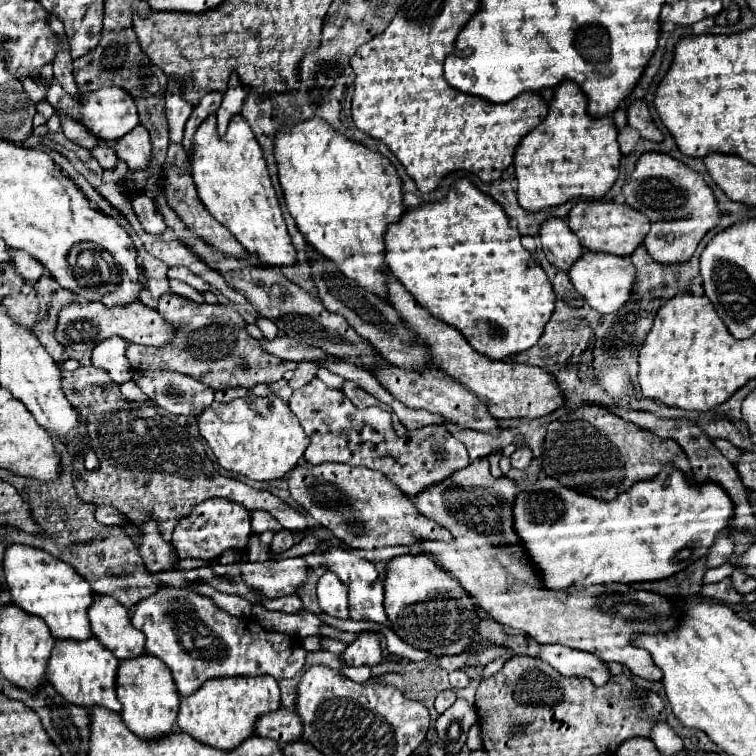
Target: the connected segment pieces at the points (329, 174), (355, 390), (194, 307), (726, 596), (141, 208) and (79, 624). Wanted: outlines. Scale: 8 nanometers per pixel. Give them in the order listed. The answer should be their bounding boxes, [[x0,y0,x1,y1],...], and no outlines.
[[274,119,404,297],[342,381,378,407],[126,293,298,391],[702,577,742,605],[132,193,166,237],[2,545,94,641]]

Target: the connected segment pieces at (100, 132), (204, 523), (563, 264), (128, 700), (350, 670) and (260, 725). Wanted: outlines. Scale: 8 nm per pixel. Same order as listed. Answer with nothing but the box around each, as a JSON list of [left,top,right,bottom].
[[46,81,138,139],[172,499,250,561],[540,217,582,271],[116,655,180,739],[342,659,371,683],[254,709,302,745]]

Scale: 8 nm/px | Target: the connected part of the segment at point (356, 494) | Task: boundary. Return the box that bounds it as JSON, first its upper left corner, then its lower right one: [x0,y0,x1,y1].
[288,463,450,547]

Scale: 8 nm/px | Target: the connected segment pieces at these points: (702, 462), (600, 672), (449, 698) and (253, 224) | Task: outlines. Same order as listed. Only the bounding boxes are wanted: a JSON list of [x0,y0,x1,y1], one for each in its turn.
[[614,409,755,520],[538,645,612,685],[434,689,456,713],[188,113,296,265]]

